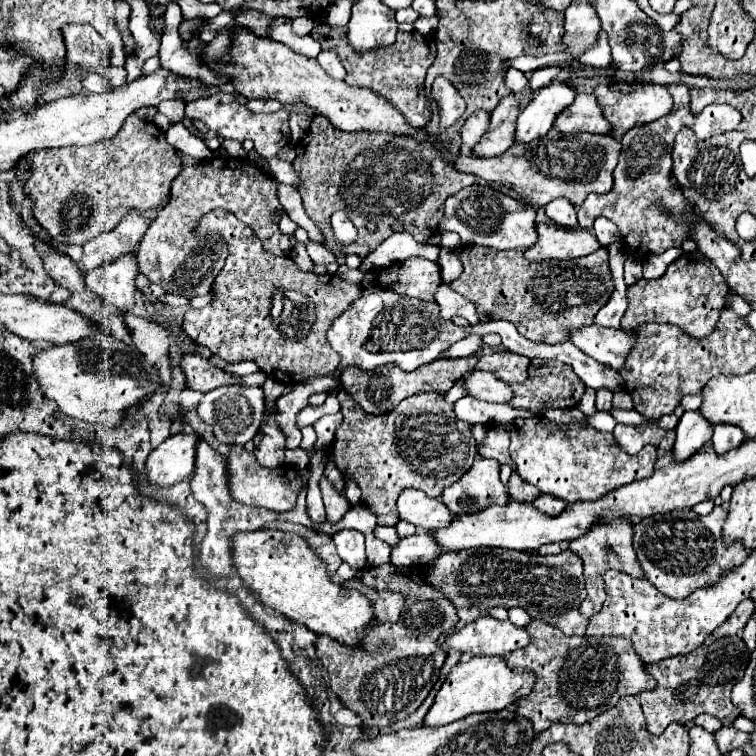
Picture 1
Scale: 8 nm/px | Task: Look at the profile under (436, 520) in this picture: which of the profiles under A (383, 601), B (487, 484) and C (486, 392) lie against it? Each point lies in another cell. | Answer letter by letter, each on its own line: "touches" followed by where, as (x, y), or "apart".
A: apart
B: touches (447, 507)
C: apart

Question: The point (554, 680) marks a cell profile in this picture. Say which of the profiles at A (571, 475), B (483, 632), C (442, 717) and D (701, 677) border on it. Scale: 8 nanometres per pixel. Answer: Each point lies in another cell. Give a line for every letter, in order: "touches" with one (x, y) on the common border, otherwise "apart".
A: apart
B: touches (521, 647)
C: touches (527, 669)
D: touches (653, 677)

